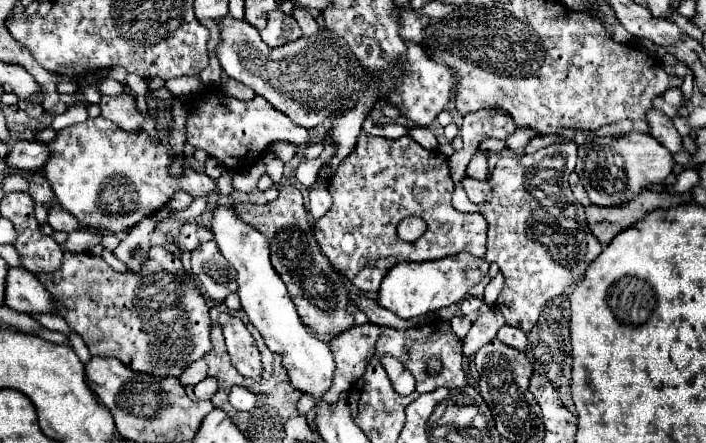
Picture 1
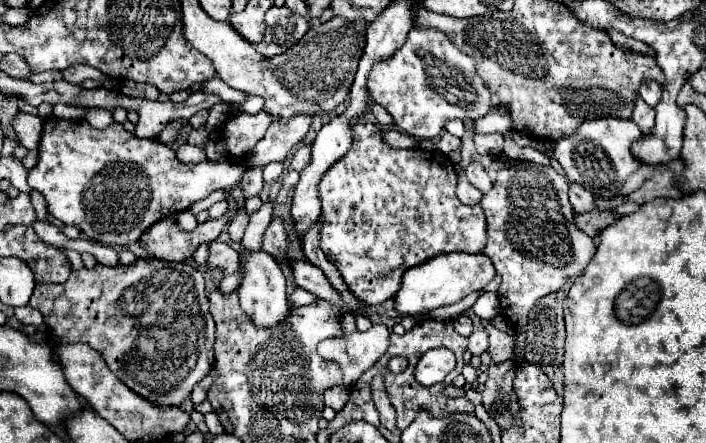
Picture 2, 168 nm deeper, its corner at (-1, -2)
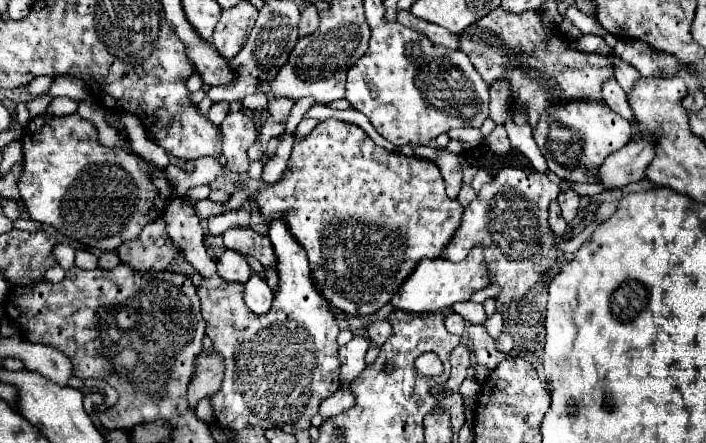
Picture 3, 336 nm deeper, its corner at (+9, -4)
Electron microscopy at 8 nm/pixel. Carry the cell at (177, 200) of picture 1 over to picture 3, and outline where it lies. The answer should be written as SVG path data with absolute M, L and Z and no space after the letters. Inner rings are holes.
M196 186L196 188L190 188L186 198L188 202L192 202L192 206L198 202L198 200L206 200L210 194L210 186Z

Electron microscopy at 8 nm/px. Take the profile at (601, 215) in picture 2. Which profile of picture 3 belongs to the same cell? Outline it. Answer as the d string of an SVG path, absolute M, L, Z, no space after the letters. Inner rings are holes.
M554 200L554 202L550 204L550 208L548 208L548 226L550 226L550 230L552 230L556 236L560 236L560 238L562 238L562 236L566 236L566 238L572 236L572 228L564 222L556 200Z

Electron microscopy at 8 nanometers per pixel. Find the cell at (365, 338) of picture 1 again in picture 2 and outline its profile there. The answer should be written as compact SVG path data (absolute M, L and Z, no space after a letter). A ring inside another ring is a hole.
M374 324L370 330L354 330L336 338L328 338L318 346L318 354L340 366L344 386L352 386L388 348L390 330L384 324Z

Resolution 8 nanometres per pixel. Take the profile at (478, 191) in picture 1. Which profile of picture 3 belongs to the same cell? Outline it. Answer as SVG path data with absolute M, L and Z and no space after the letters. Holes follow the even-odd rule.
M438 150L438 156L434 158L434 164L440 168L440 174L446 182L446 194L448 198L456 200L456 194L462 186L462 164L458 160L458 154L444 150Z

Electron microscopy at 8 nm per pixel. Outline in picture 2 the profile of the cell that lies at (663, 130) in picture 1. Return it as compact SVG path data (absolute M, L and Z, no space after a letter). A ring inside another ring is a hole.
M642 98L636 100L632 120L640 126L640 130L642 130L644 134L650 134L650 132L654 130L654 114L656 114L656 112L654 112L646 102L642 102Z

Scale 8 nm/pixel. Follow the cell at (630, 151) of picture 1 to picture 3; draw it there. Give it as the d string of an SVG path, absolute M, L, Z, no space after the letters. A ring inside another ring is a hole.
M578 98L546 108L532 134L546 158L548 170L570 182L588 182L588 174L596 174L606 156L620 150L632 138L632 124L602 102Z

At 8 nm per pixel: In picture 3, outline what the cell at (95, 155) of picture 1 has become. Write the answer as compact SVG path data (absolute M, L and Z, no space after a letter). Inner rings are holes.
M40 114L32 118L22 136L22 150L24 170L18 180L18 190L30 218L34 222L52 226L62 236L76 240L86 248L116 252L122 242L136 238L144 224L156 220L160 216L160 210L164 210L164 202L168 202L168 198L172 196L172 186L168 184L166 174L160 168L144 162L140 156L122 148L100 146L96 140L96 126L80 118L78 114ZM156 178L160 178L160 190L154 186Z

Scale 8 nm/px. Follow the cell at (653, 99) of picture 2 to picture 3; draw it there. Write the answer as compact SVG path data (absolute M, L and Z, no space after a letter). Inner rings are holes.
M608 54L608 58L612 60L612 64L614 64L614 78L616 78L616 82L628 92L628 90L632 90L632 86L636 84L636 80L640 78L640 72L634 68L634 66L630 66L628 62L624 62L622 58L618 58L616 54Z

